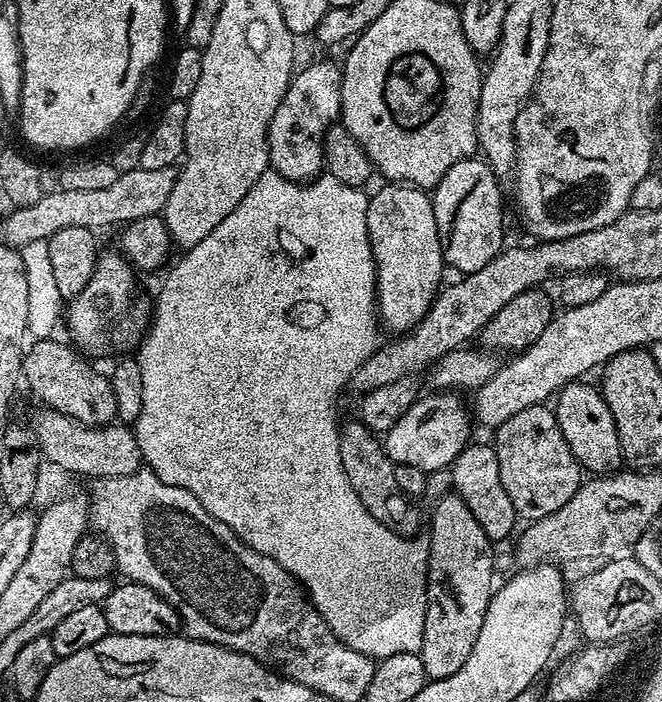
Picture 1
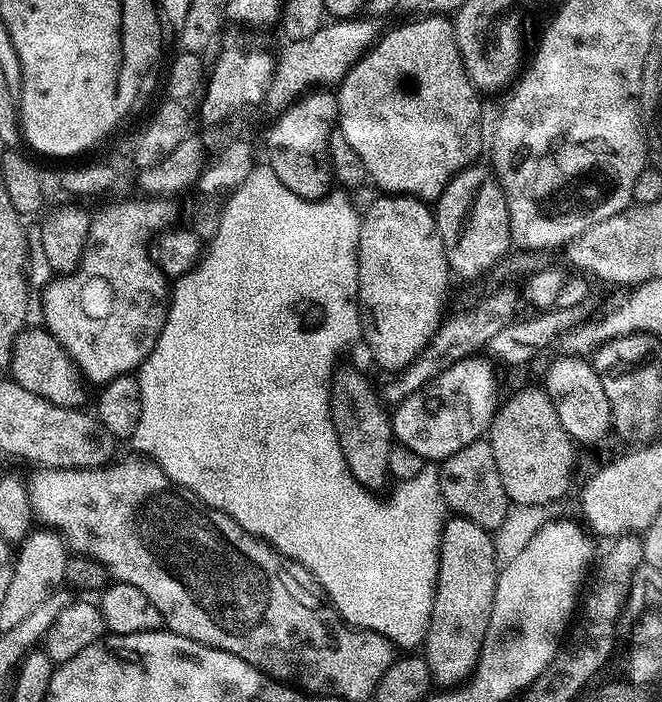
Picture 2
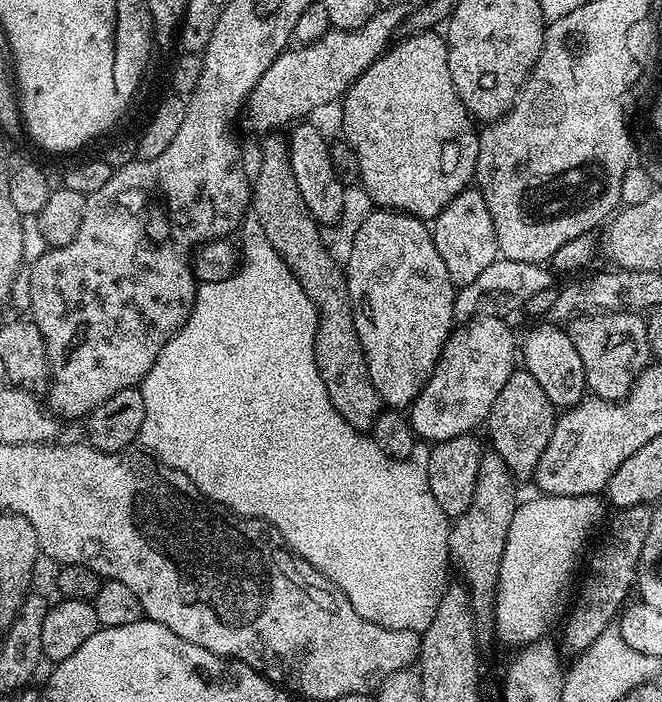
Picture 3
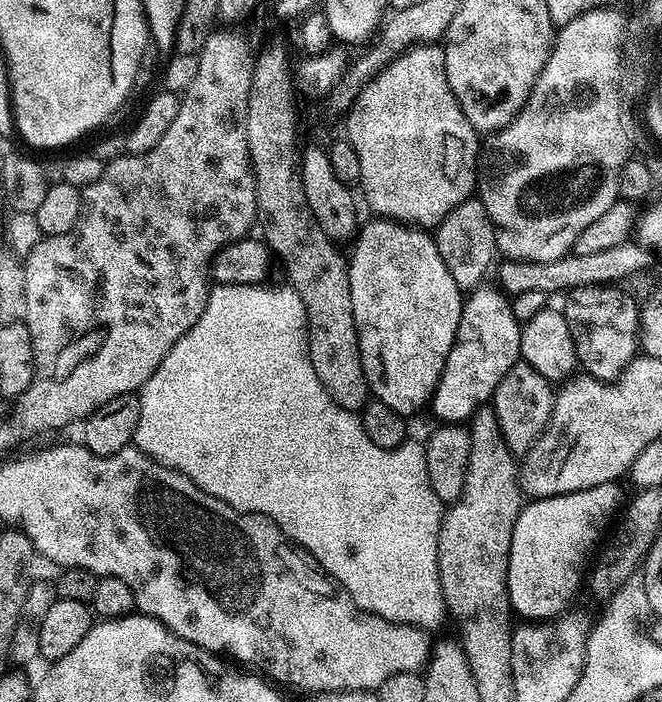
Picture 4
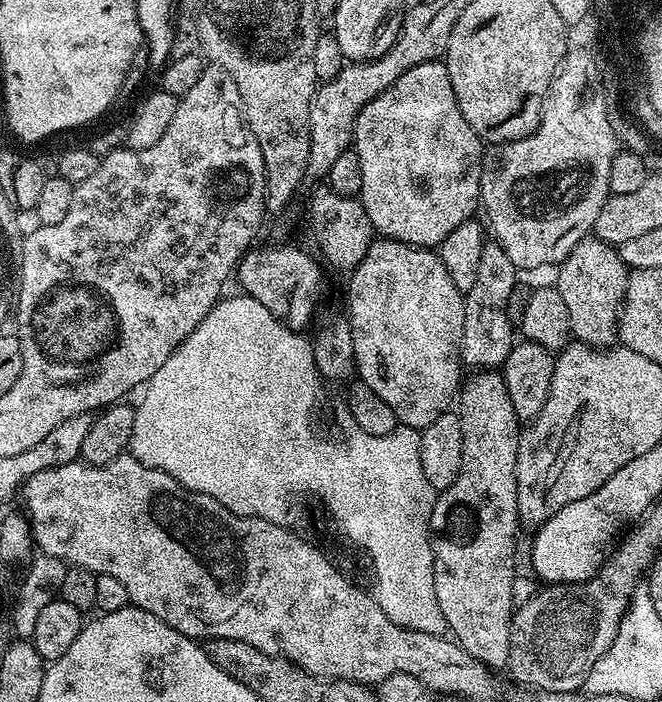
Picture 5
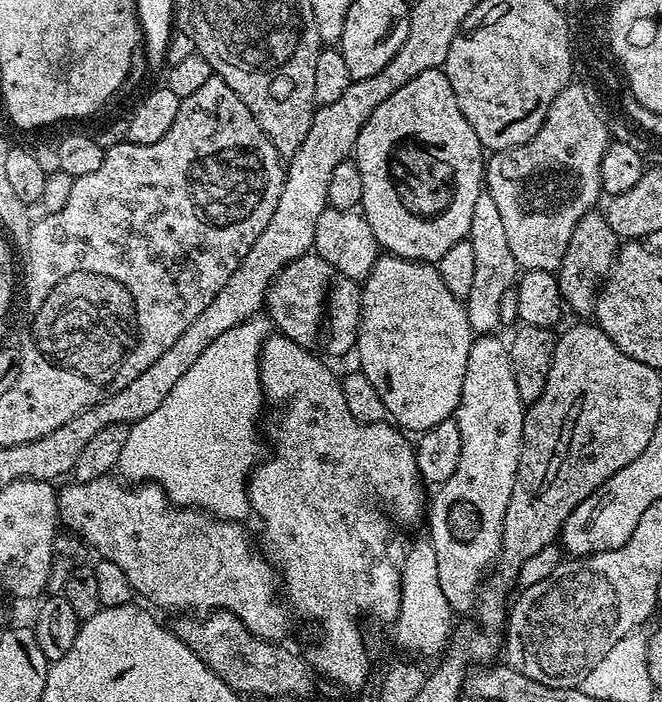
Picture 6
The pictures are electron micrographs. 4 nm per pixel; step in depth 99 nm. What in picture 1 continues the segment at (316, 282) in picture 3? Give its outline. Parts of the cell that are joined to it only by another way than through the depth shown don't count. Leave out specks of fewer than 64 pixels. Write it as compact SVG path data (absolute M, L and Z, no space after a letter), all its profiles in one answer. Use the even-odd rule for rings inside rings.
M362 422L343 425L340 432L340 453L342 466L346 470L346 478L350 478L350 486L354 486L354 494L366 506L366 510L378 522L382 522L392 532L405 538L415 537L420 528L420 512L413 501L403 494L384 492L384 488L395 489L394 465L388 453L384 451L377 433L367 428ZM392 495L392 496L391 496Z

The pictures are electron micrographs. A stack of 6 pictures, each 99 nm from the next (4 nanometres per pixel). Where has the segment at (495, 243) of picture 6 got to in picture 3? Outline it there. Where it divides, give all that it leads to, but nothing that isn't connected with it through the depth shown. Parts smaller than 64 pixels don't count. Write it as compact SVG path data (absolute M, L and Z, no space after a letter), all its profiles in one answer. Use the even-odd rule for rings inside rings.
M477 314L463 326L457 327L440 352L440 360L436 369L426 382L426 386L418 394L418 398L407 409L408 425L413 436L424 442L439 442L466 436L477 431L476 427L483 425L490 414L490 406L494 406L494 398L498 398L502 386L512 377L518 368L518 336L508 329L504 320L496 316Z

